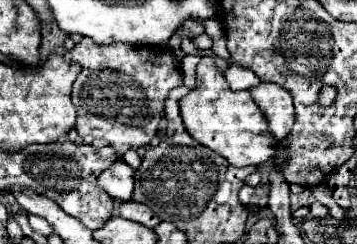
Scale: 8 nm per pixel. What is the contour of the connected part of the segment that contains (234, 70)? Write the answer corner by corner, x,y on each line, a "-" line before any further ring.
229,67
225,71
225,79
227,79
227,83
229,83
229,87
233,91
237,91
237,89
251,89
251,87
261,83
259,77
253,71
247,71
243,67

